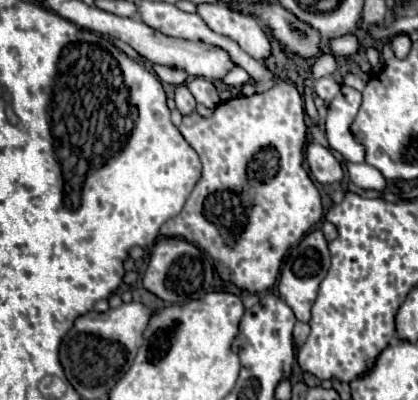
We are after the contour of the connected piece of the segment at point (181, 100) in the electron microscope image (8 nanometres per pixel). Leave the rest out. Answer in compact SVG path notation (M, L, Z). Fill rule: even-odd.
M185 85L175 89L175 103L177 103L177 109L181 111L181 115L191 115L195 111L195 97L189 93L189 89Z

